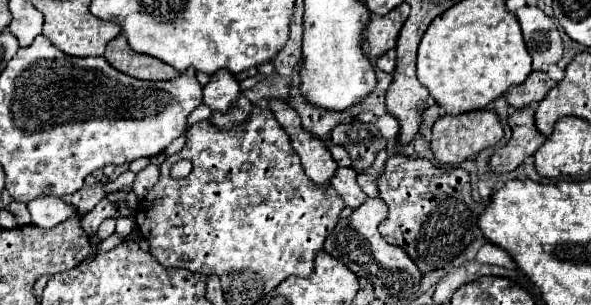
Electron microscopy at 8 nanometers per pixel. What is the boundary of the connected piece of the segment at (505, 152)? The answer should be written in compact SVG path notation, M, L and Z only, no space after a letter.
M525 107L521 111L515 111L509 115L509 125L513 129L511 141L495 151L495 155L489 159L489 169L497 173L513 171L517 169L527 157L535 155L535 151L545 143L545 135L535 127L535 111L531 107Z

